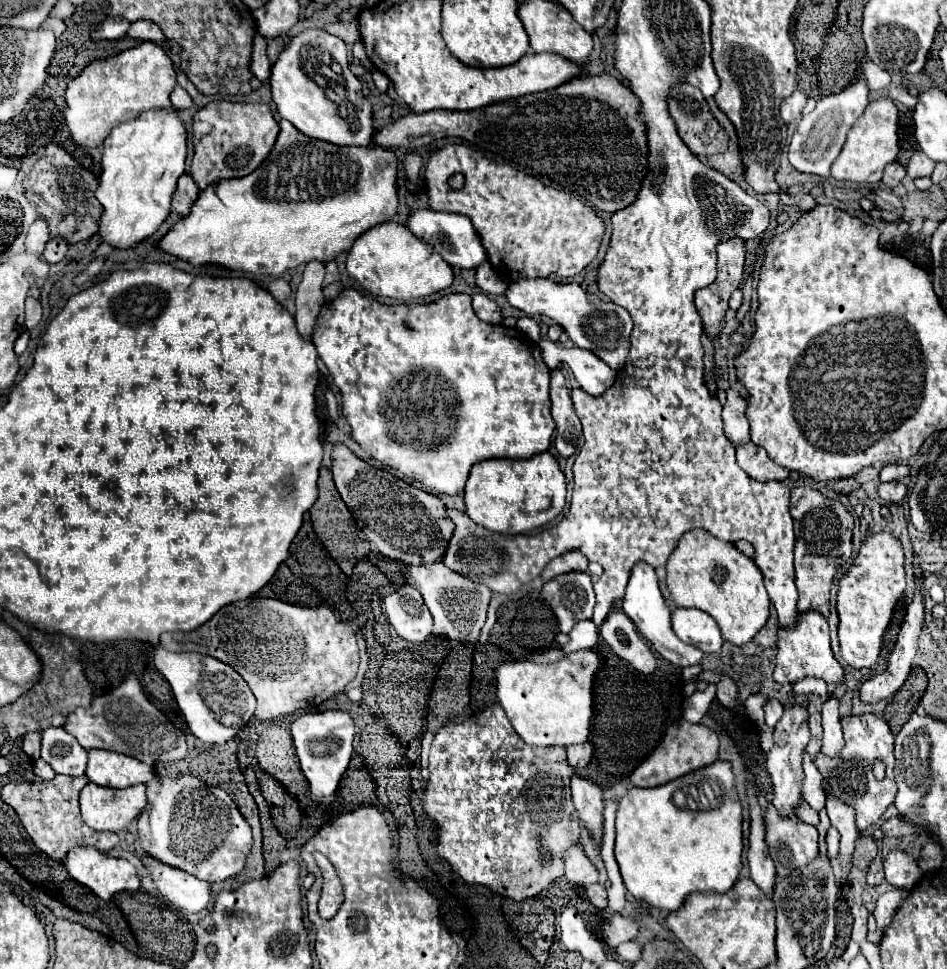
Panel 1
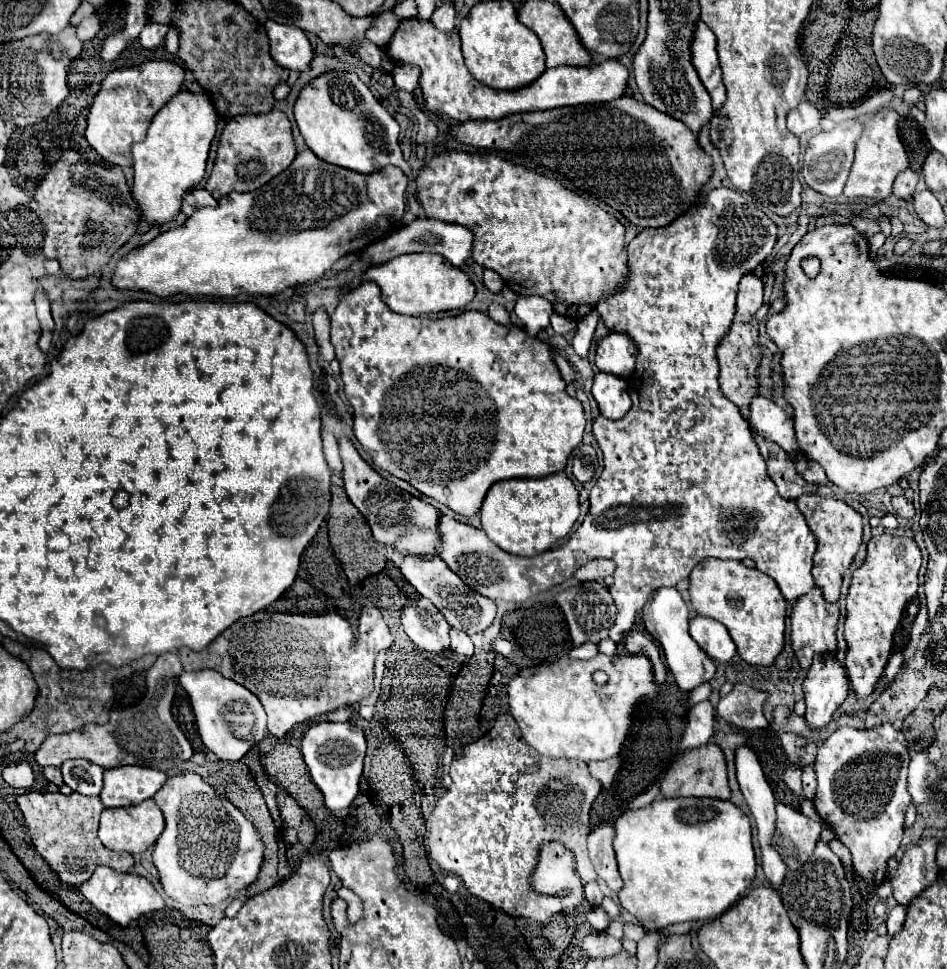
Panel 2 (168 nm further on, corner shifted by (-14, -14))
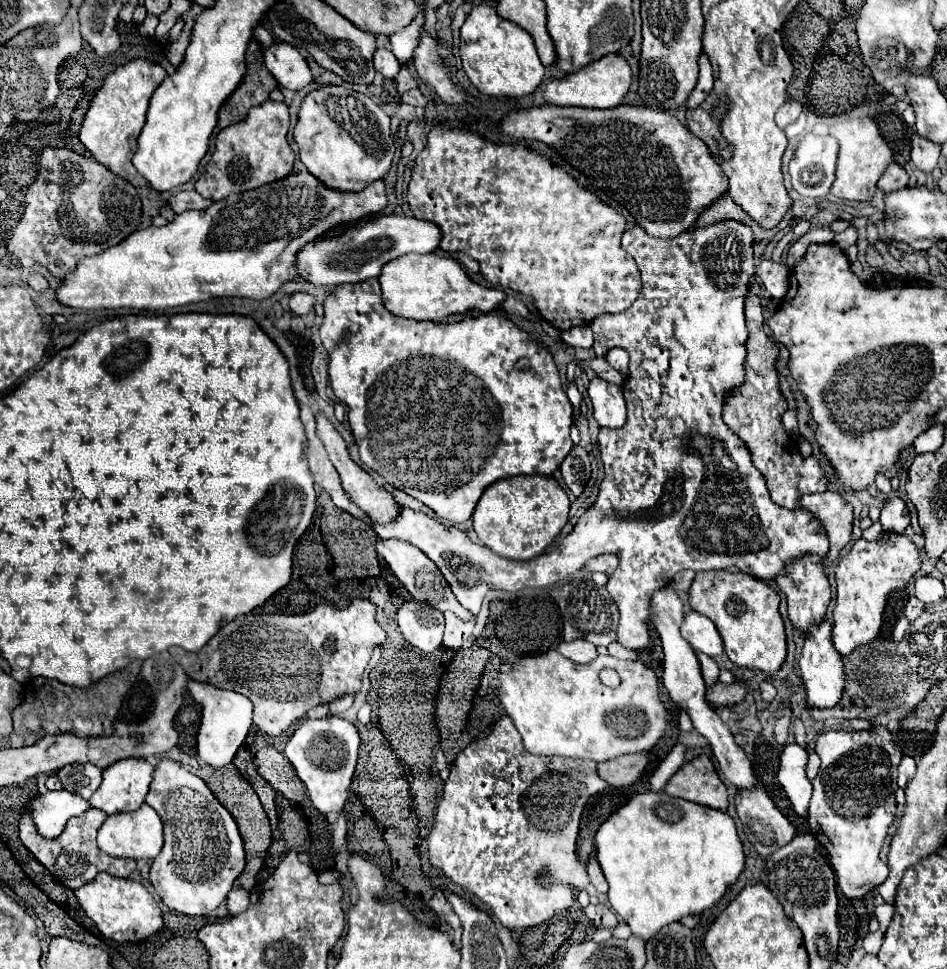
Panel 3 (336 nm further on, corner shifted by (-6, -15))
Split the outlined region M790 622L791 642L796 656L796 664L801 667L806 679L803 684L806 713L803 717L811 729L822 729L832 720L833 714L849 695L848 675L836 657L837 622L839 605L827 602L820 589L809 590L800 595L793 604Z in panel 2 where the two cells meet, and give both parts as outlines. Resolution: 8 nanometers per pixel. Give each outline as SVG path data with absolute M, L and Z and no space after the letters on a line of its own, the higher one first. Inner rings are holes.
M820 589L809 590L806 594L800 595L793 604L790 622L792 626L791 642L796 656L796 664L806 672L815 654L837 652L837 622L839 621L839 605L827 602Z
M819 653L804 672L806 713L803 718L812 730L827 726L849 695L848 675L840 665L836 653Z

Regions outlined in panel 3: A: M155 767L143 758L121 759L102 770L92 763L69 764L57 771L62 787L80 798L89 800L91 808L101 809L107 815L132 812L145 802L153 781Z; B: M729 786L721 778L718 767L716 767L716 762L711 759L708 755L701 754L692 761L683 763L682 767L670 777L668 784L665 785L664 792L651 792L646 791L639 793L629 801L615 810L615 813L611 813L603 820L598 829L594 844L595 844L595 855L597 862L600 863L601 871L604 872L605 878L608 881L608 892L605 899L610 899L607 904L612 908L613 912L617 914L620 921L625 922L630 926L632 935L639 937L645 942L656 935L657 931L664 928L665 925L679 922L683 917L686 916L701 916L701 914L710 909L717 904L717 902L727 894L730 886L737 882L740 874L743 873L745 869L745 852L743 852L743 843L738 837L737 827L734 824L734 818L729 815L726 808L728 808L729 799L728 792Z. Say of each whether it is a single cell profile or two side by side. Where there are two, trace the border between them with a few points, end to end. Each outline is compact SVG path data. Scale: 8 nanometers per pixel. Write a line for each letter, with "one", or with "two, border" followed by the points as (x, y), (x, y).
A: two, border (103, 770), (100, 776), (101, 780), (91, 793), (89, 799)
B: two, border (664, 792), (670, 796), (692, 800), (724, 810)

